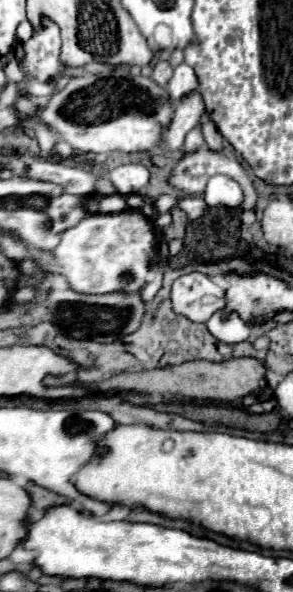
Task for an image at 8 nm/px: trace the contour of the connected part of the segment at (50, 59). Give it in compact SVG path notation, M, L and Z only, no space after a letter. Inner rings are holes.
M41 16L41 26L31 34L29 40L23 42L25 56L21 60L21 70L25 76L47 82L63 70L59 60L61 52L61 34L59 26L49 18Z

